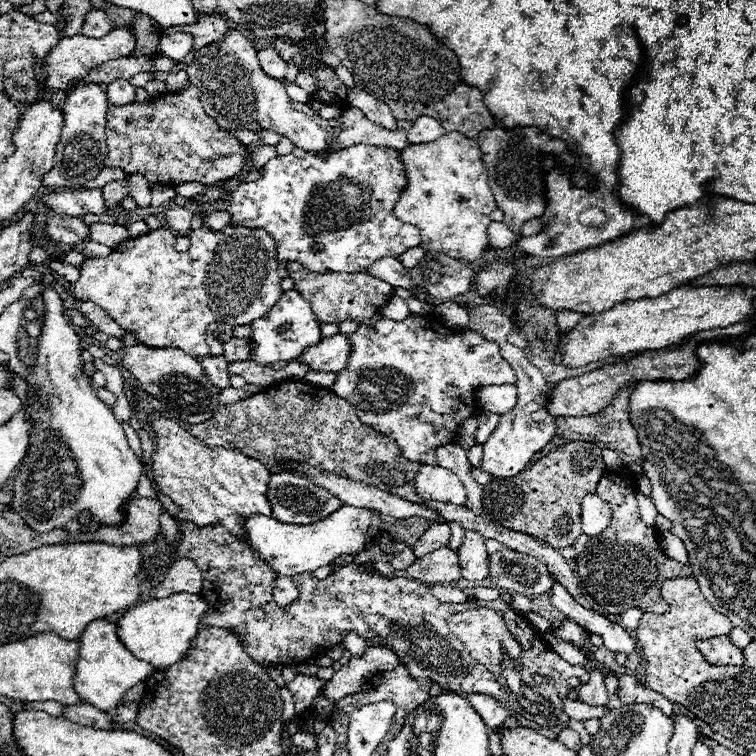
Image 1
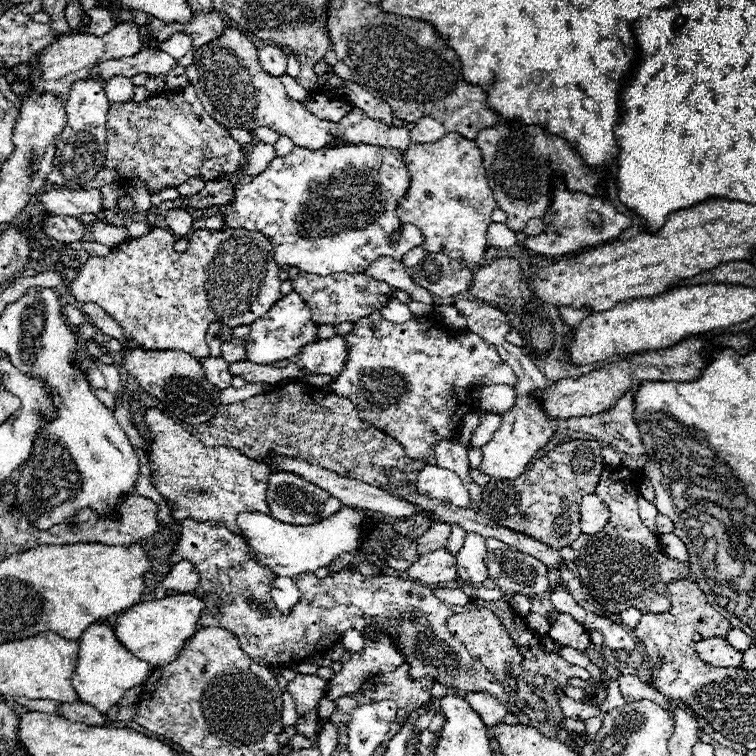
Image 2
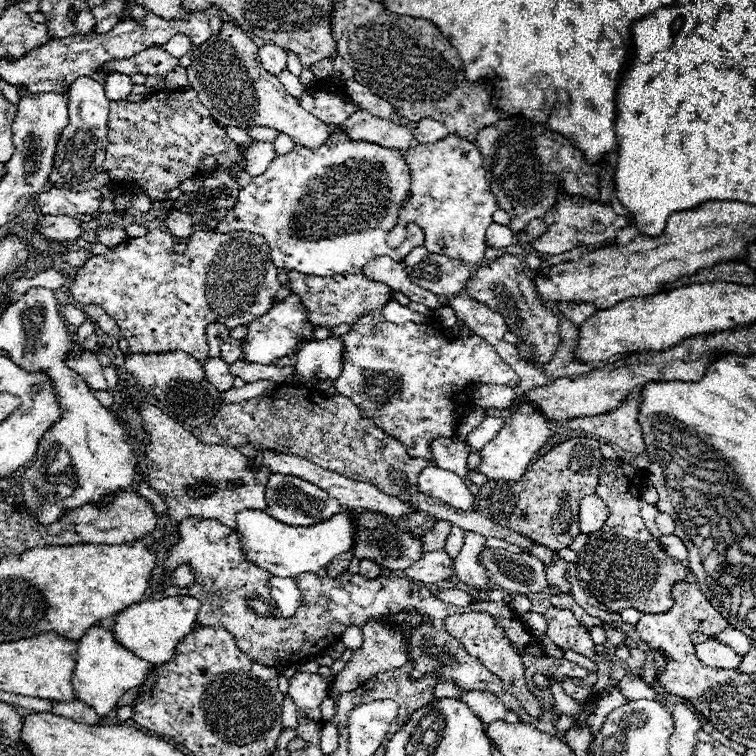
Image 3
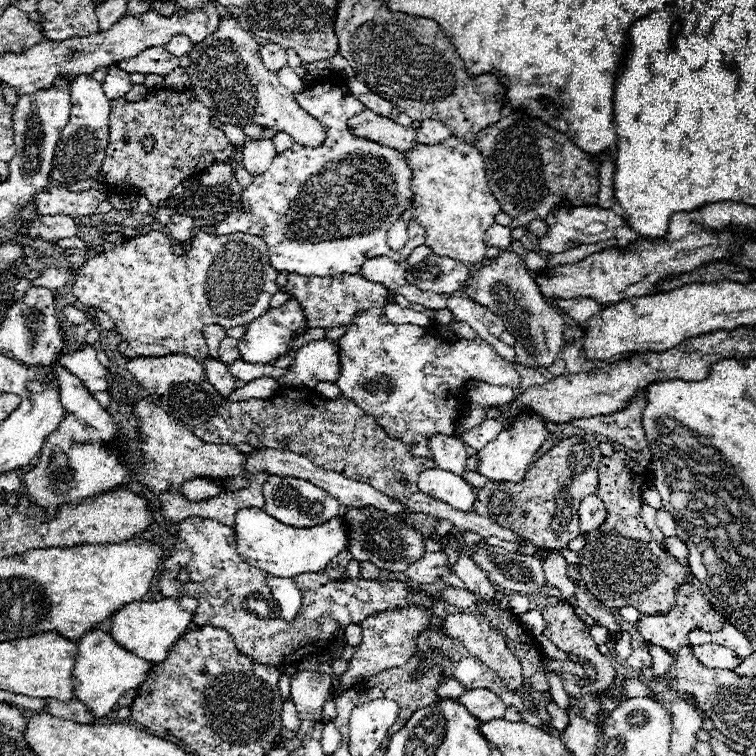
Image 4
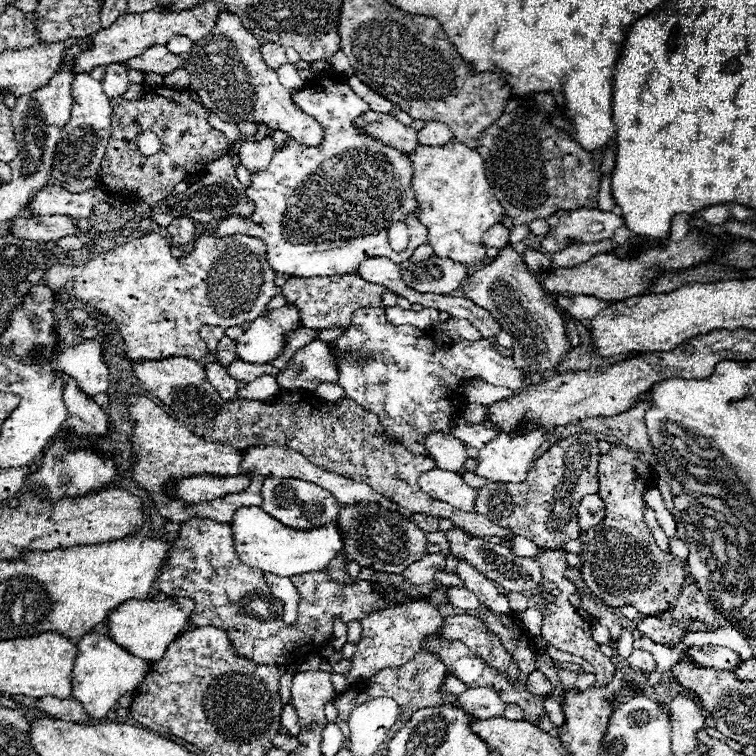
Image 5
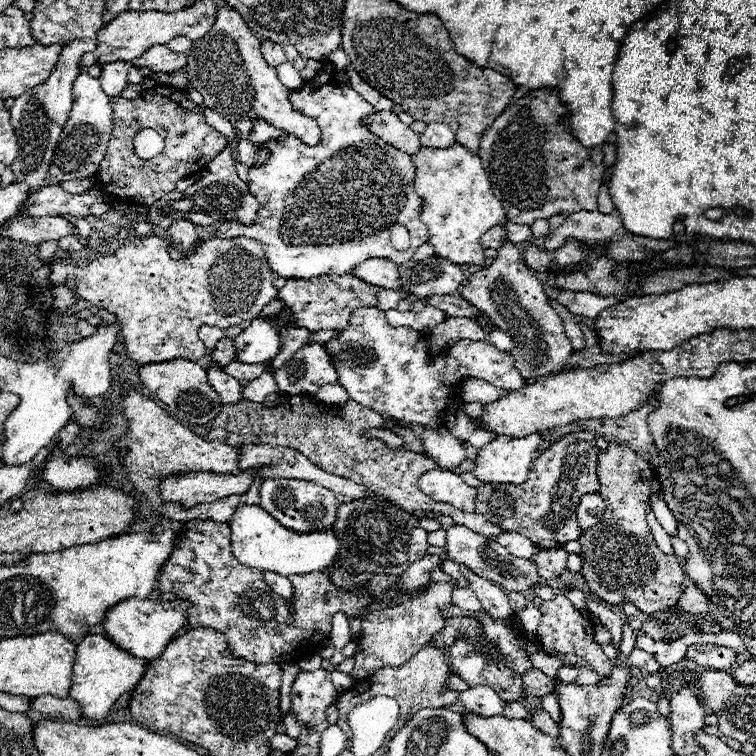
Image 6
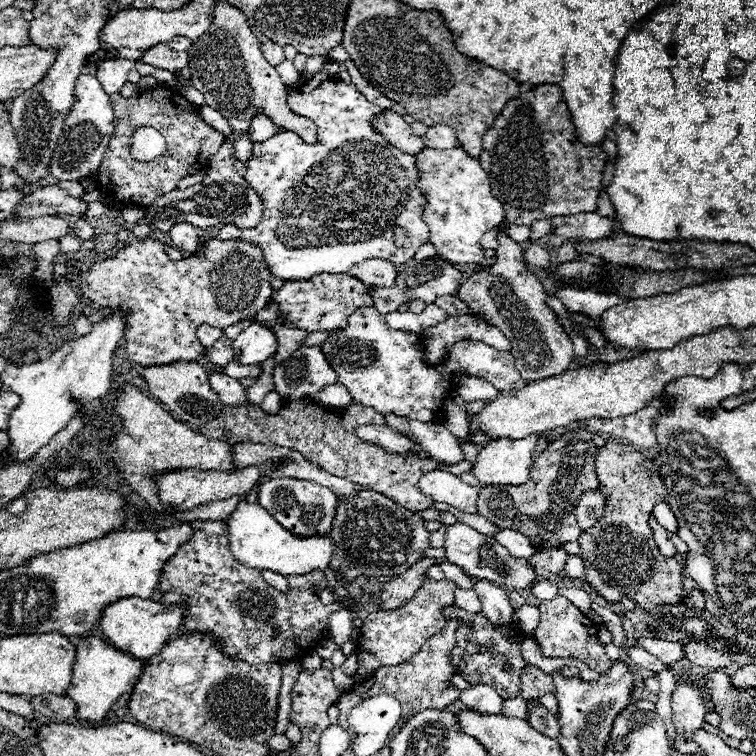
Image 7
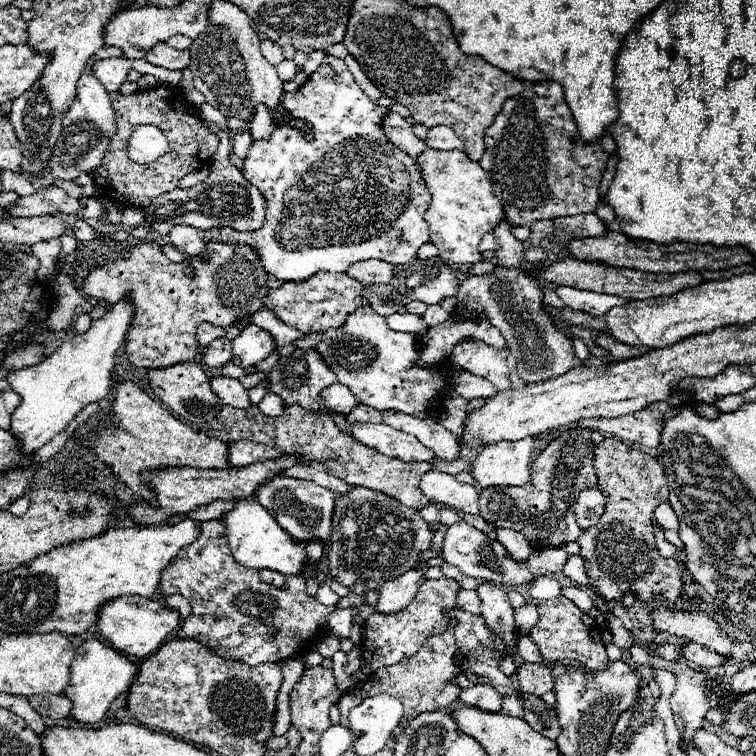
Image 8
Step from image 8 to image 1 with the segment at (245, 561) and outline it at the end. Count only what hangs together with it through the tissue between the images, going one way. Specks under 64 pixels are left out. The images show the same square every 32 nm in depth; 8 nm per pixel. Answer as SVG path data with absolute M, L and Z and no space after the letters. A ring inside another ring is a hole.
M342 506L334 514L308 526L284 524L268 516L250 516L246 522L242 520L242 526L246 528L250 548L256 550L278 576L294 576L302 572L312 574L316 568L328 566L342 554L360 554L382 532L382 518L380 512L370 508Z

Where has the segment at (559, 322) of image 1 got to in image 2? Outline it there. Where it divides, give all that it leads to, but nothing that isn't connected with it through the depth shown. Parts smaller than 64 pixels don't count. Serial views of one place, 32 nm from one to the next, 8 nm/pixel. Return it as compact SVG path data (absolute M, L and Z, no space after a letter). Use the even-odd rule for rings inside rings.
M560 308L560 320L566 324L566 326L572 326L576 328L590 312L588 310L572 310L572 308Z

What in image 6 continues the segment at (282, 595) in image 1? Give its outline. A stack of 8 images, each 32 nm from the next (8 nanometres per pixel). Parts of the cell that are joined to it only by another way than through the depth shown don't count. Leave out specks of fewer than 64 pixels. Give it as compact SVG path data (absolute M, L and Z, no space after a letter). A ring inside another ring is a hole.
M264 572L264 580L284 600L290 600L294 596L294 586L290 584L290 580L286 576L278 576L274 572Z

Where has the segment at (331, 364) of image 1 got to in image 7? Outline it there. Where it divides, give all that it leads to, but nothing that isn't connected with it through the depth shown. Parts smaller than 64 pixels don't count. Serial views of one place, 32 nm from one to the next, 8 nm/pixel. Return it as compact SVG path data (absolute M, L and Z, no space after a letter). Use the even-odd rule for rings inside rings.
M320 346L298 348L292 358L274 368L272 376L276 392L282 398L302 398L310 402L316 400L316 394L322 386L334 384L338 378Z

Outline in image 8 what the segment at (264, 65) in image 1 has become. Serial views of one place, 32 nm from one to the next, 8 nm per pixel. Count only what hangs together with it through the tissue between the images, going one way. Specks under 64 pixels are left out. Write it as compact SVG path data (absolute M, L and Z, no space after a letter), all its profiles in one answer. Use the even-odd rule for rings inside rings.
M264 40L264 42L260 44L260 50L262 50L262 54L266 56L266 60L268 60L270 64L274 64L274 66L284 60L282 46L276 44L276 42L272 42L272 40Z

